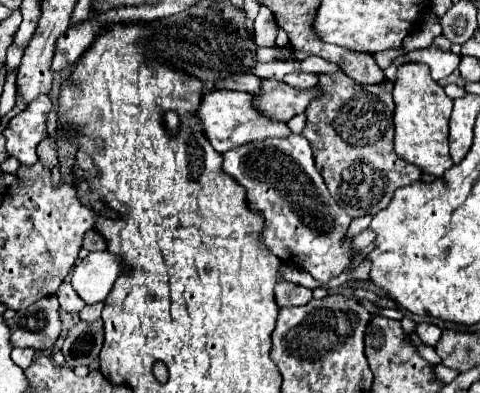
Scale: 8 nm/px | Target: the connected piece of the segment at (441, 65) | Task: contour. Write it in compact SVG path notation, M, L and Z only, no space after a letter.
M428 46L428 48L422 48L422 50L412 50L412 52L406 52L402 56L398 56L394 60L394 66L402 66L406 62L424 62L430 66L430 72L432 72L432 78L434 80L442 80L446 78L448 74L452 74L458 64L460 64L460 56L452 54L450 50L444 52L440 50L438 46Z

